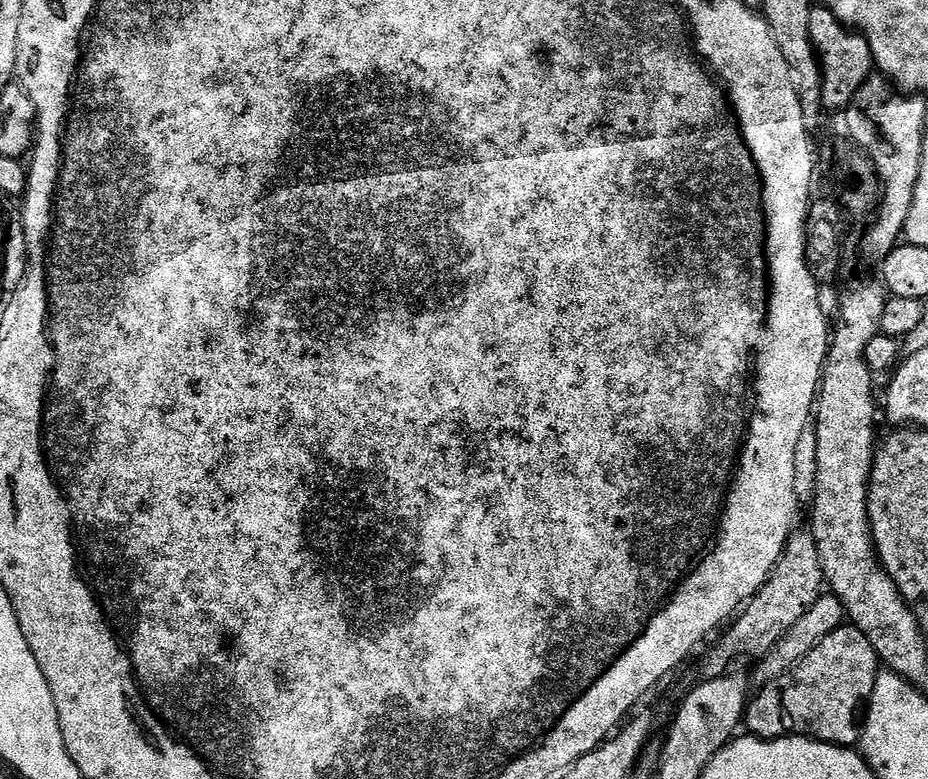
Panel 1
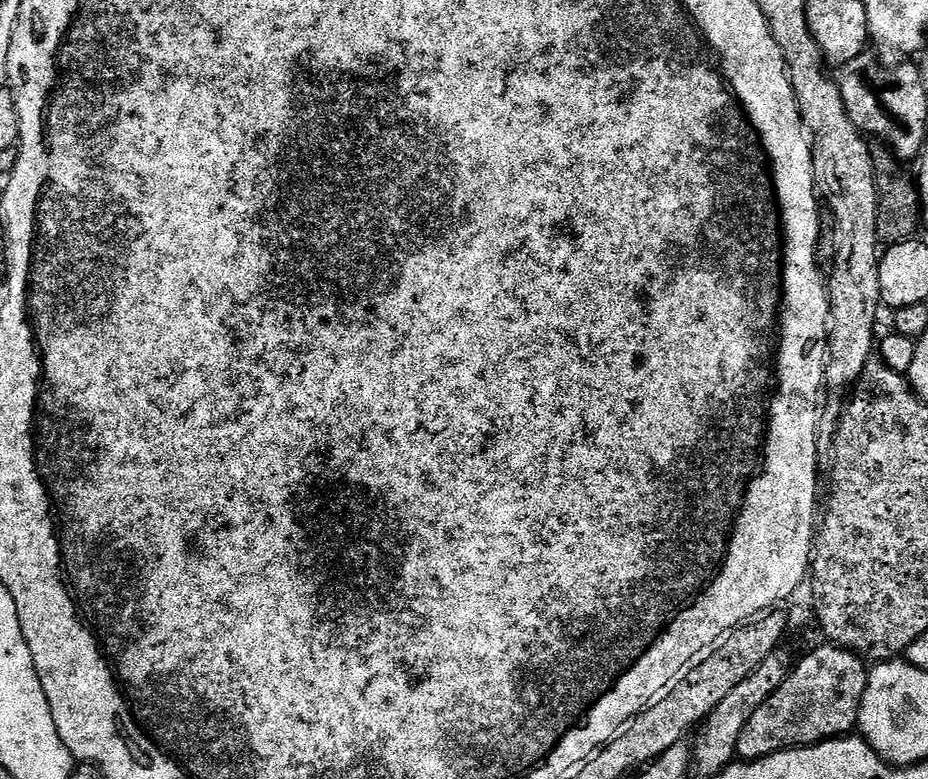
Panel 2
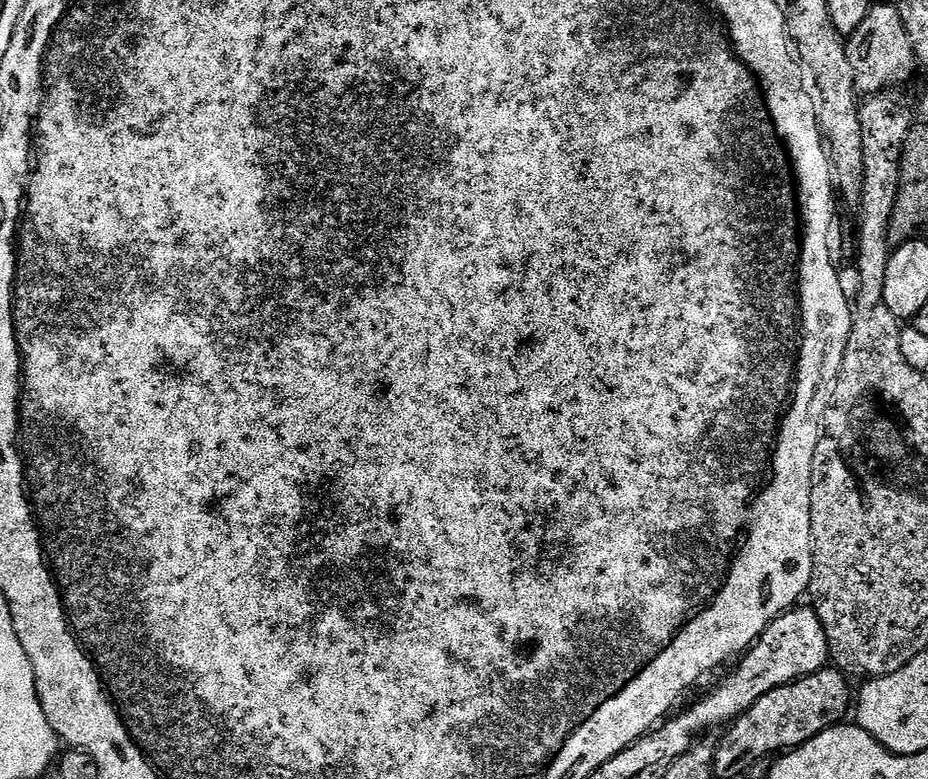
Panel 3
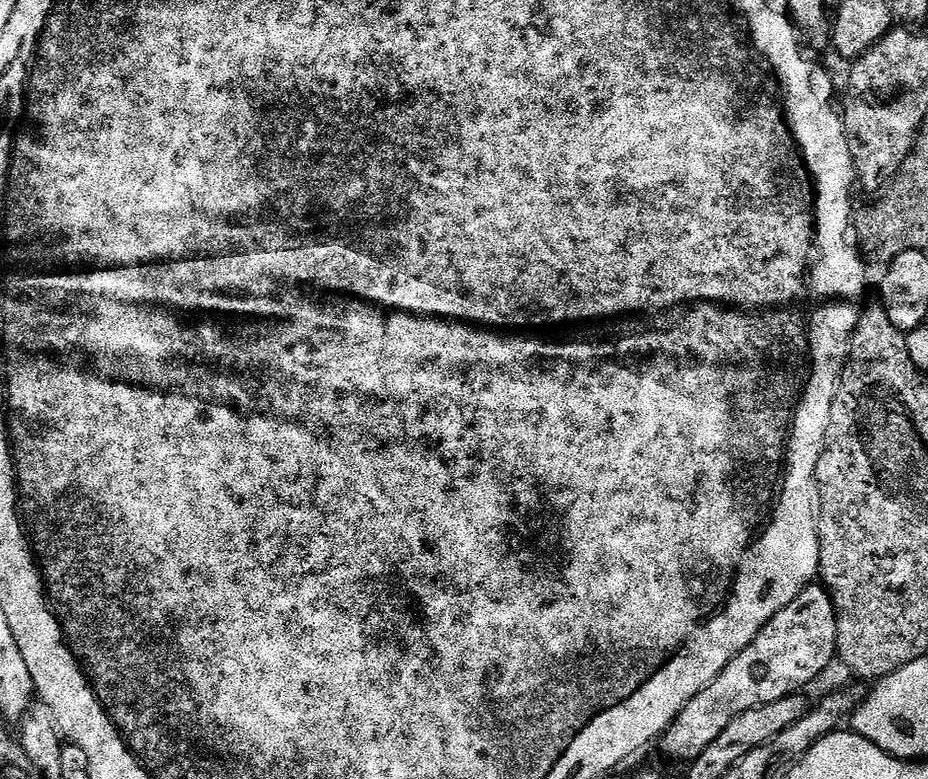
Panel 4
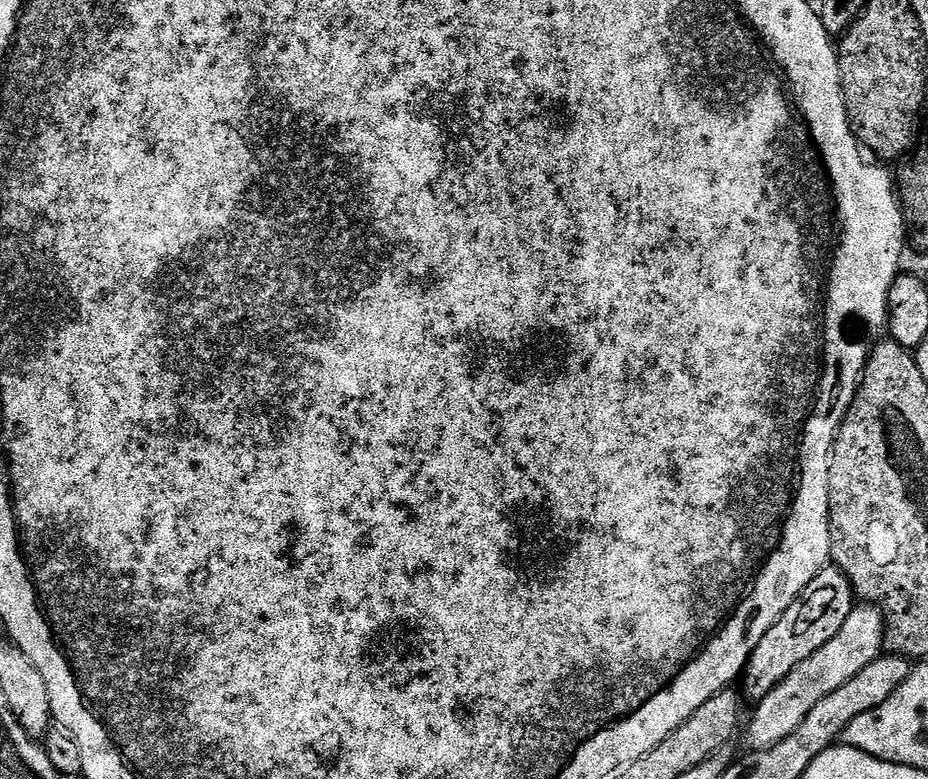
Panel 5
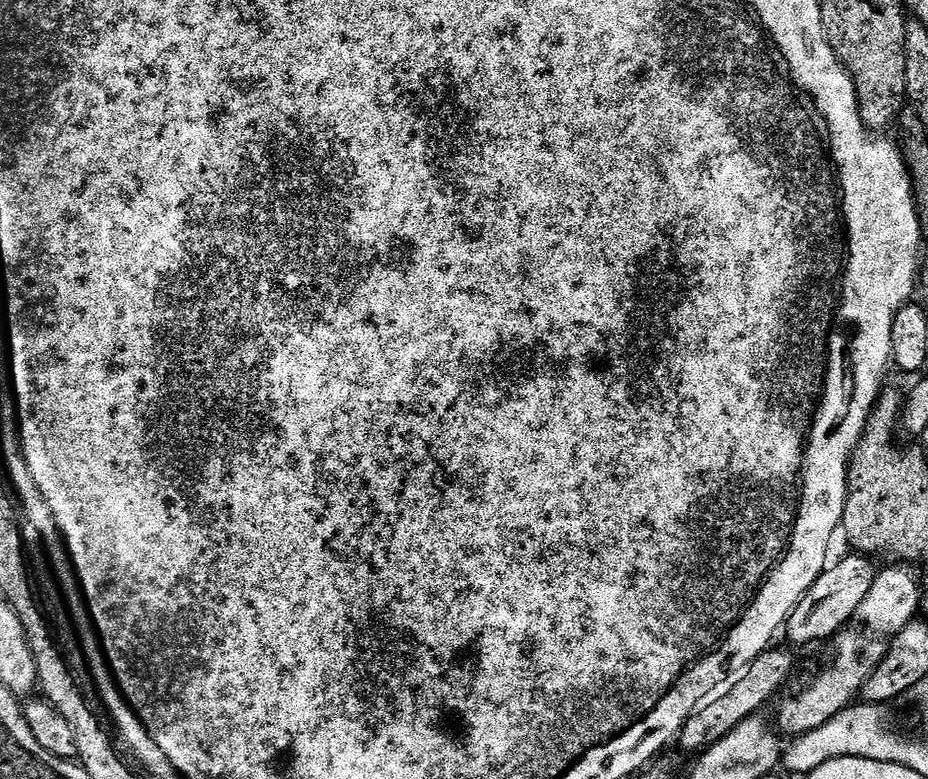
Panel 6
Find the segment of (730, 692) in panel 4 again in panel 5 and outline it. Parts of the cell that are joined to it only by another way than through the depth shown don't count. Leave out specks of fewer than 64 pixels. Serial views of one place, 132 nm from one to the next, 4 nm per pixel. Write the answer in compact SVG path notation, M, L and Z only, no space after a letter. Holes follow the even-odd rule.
M835 566L821 567L819 574L804 585L803 592L797 595L796 601L786 609L782 618L766 630L762 642L758 642L742 673L743 699L751 702L765 700L770 690L778 687L799 664L814 654L814 650L822 650L822 646L826 646L826 642L842 630L842 622L850 618L853 607L854 593L846 574Z

